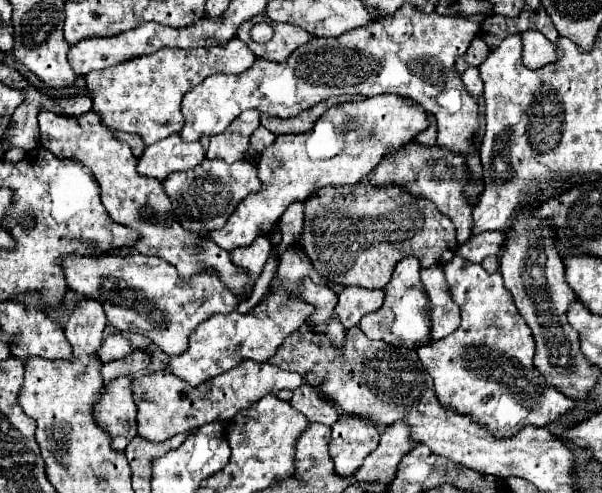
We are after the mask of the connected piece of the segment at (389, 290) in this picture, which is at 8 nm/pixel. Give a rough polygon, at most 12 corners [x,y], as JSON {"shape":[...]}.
{"shape":[[417,257],[397,263],[383,307],[359,323],[369,339],[431,341]]}

